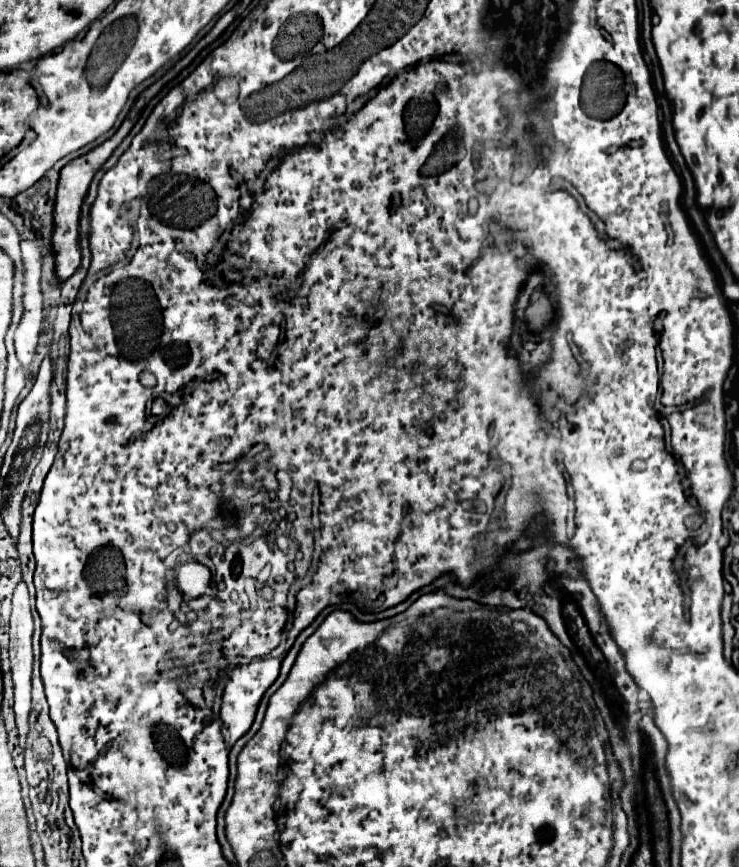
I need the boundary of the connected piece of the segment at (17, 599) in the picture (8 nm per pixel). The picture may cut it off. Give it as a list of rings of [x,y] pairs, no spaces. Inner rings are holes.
[[[21,580],[13,592],[13,612],[11,612],[11,628],[9,628],[11,644],[9,644],[9,658],[11,658],[11,672],[13,672],[13,688],[15,688],[15,722],[19,728],[19,740],[21,748],[25,748],[25,736],[27,736],[27,716],[31,710],[31,666],[33,666],[33,650],[31,650],[31,636],[33,636],[33,616],[29,608],[29,594],[27,584]]]

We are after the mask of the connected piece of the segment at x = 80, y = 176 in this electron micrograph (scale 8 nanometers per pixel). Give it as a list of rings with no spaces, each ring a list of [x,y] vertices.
[[[107,140],[105,150],[89,150],[87,154],[71,160],[63,170],[59,178],[59,188],[57,188],[57,200],[55,200],[55,232],[53,232],[53,250],[57,258],[57,276],[59,280],[67,280],[79,266],[81,262],[81,246],[79,246],[79,214],[83,200],[87,196],[89,184],[95,176],[95,172],[107,162],[107,158],[113,154],[115,142]]]

